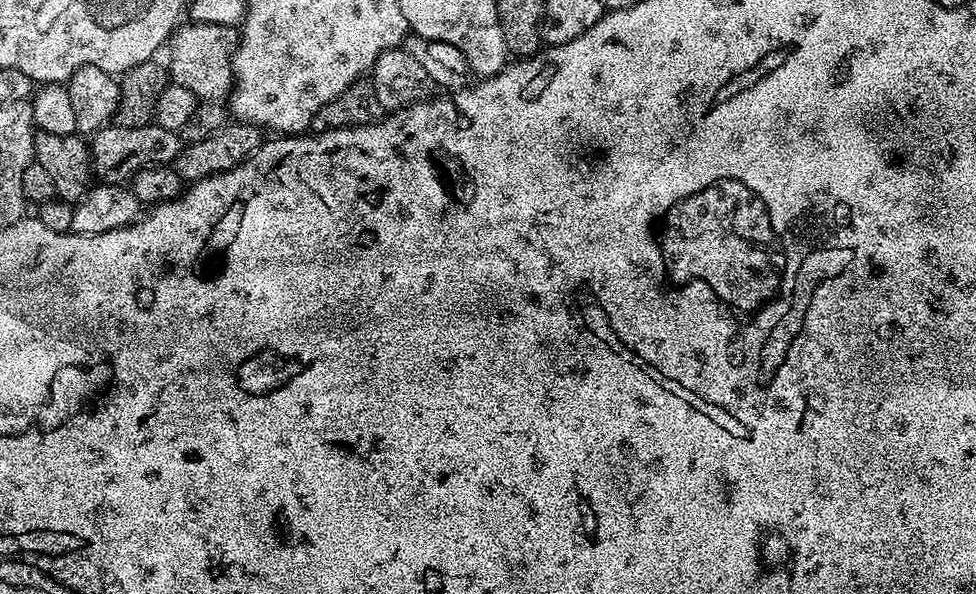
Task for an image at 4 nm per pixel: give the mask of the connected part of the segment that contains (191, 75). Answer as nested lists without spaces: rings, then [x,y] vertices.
[[[181,23],[166,45],[166,72],[171,83],[190,90],[197,101],[223,101],[232,90],[232,52],[230,44],[228,48],[228,32],[223,24]]]

